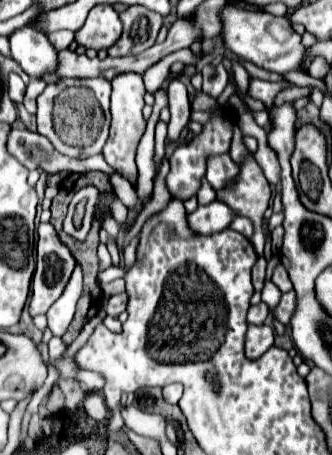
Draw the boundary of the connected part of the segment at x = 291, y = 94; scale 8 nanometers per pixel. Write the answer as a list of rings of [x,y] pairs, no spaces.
[[[293,86],[293,88],[285,90],[285,92],[281,92],[281,96],[277,96],[275,106],[283,104],[283,102],[289,102],[289,100],[297,100],[297,98],[309,98],[311,92],[313,92],[311,86],[305,86],[305,88],[297,88],[297,86]]]

